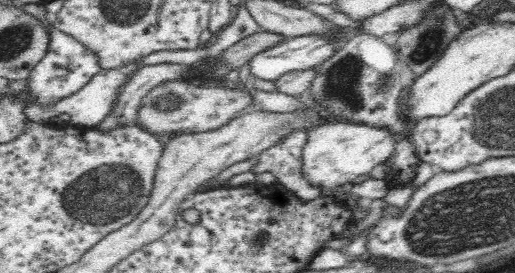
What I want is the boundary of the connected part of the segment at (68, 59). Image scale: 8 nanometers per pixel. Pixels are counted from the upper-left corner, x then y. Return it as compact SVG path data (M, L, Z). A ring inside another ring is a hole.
M48 25L50 43L48 53L38 62L26 81L26 93L30 104L51 108L62 99L79 92L98 72L98 56L72 36Z

